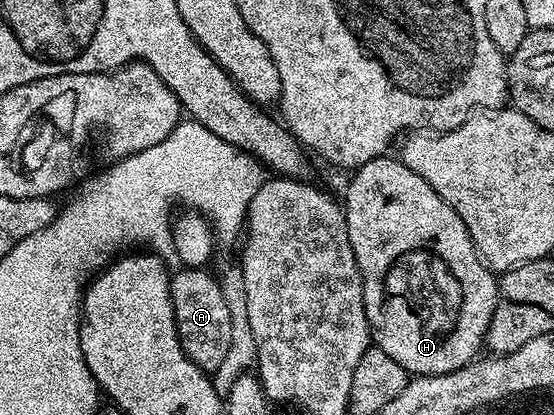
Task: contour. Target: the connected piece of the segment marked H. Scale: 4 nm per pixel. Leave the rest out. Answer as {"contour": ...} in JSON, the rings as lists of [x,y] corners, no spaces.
{"contour":[[[385,154],[374,158],[355,169],[351,176],[352,181],[349,182],[344,196],[342,195],[342,207],[346,218],[346,230],[350,234],[350,246],[354,250],[354,258],[358,262],[364,283],[364,309],[368,319],[371,343],[377,348],[386,350],[386,354],[390,354],[390,358],[394,358],[394,362],[398,362],[398,366],[405,368],[412,376],[450,374],[466,366],[471,360],[477,359],[485,347],[488,327],[499,300],[499,283],[492,269],[477,256],[476,247],[470,238],[470,230],[466,230],[466,222],[458,218],[454,206],[450,206],[450,202],[442,199],[434,190],[434,186],[426,182],[426,178],[418,178],[418,174],[414,174],[414,170],[410,170],[410,166],[406,166],[403,160],[395,155]]]}

